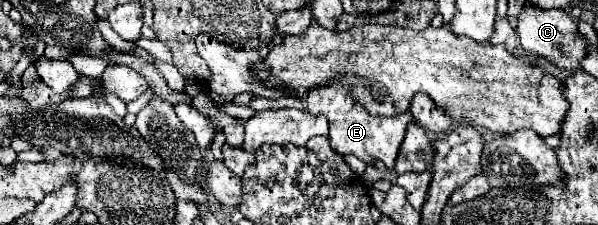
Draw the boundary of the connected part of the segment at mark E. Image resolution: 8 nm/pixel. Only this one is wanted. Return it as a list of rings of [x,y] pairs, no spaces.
[[[348,76],[348,78],[340,78],[332,84],[324,84],[324,86],[316,86],[306,94],[306,108],[312,114],[324,114],[330,122],[330,144],[336,152],[340,154],[354,154],[360,160],[364,160],[366,164],[374,162],[374,160],[382,160],[390,170],[394,168],[396,156],[398,156],[398,148],[400,142],[404,140],[406,134],[406,126],[412,122],[412,112],[404,112],[400,116],[372,116],[368,114],[368,110],[352,98],[350,94],[350,86],[360,80],[364,86],[370,88],[372,96],[380,98],[384,96],[384,90],[378,86],[376,80],[366,80],[362,76]]]

